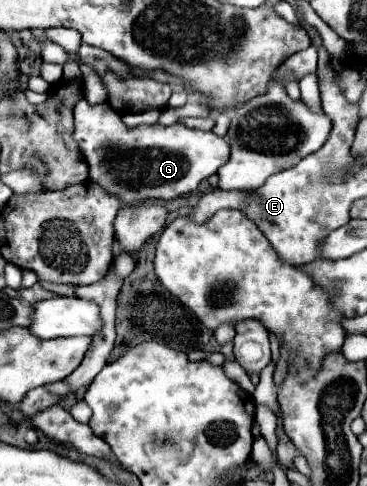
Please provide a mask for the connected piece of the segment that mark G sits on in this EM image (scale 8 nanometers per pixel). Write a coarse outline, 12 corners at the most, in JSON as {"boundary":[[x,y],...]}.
{"boundary":[[83,97],[89,179],[127,205],[175,199],[231,155],[213,131],[127,129]]}

